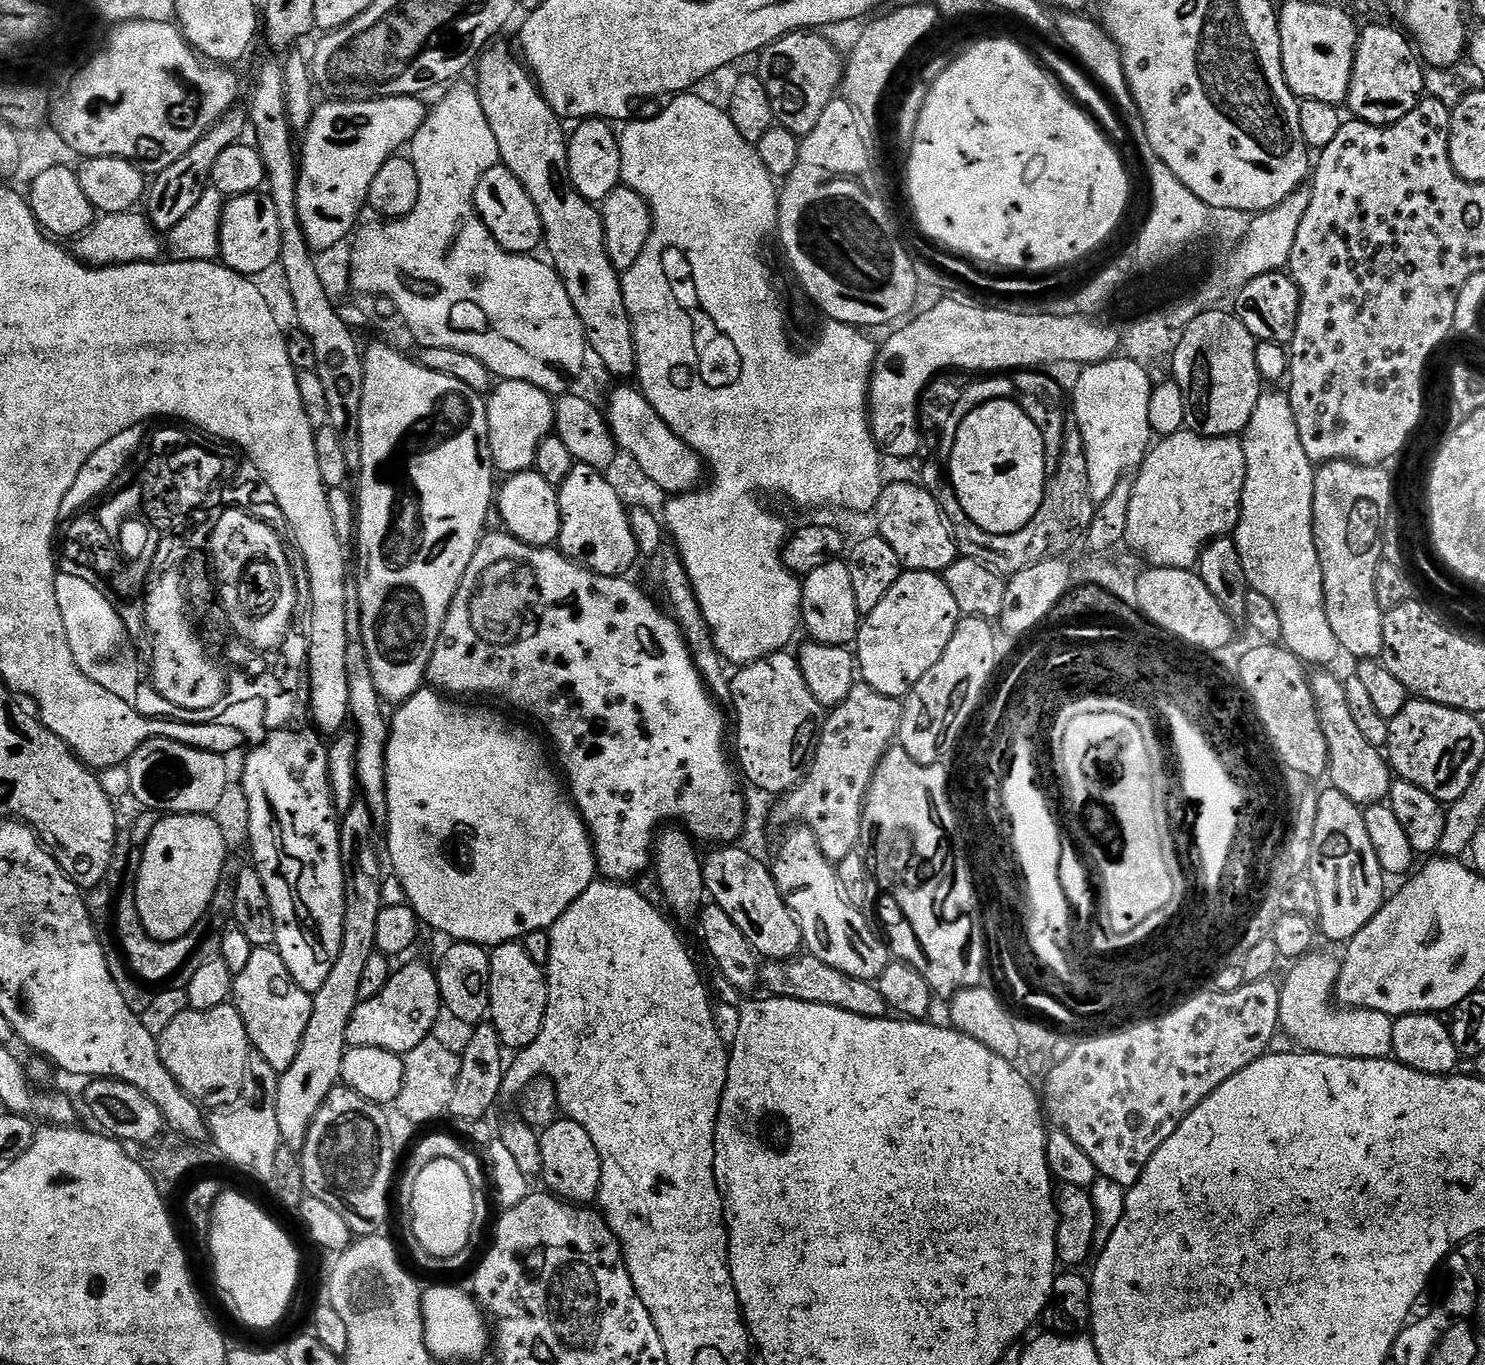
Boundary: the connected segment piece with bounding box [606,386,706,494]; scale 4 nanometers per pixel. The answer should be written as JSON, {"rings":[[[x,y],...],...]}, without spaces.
{"rings":[[[613,387],[607,398],[606,419],[608,427],[612,429],[612,436],[616,440],[617,449],[625,456],[634,457],[646,476],[656,482],[665,494],[693,491],[701,483],[699,480],[703,476],[705,479],[706,465],[704,461],[681,436],[674,434],[674,430],[660,417],[658,410],[654,410],[654,406],[644,397],[644,393],[640,391],[639,387]]]}

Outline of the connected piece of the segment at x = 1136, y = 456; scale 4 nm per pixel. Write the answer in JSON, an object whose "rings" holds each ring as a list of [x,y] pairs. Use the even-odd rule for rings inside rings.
{"rings":[[[1113,358],[1100,364],[1089,364],[1076,380],[1076,389],[1070,392],[1070,408],[1078,422],[1082,442],[1086,446],[1086,466],[1090,466],[1090,494],[1092,499],[1101,502],[1109,498],[1124,475],[1139,469],[1141,462],[1150,451],[1154,433],[1150,426],[1150,394],[1154,380],[1148,377],[1149,369],[1143,364]]]}

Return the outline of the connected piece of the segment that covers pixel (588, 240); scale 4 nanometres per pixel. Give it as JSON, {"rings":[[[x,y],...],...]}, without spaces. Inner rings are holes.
{"rings":[[[492,46],[481,55],[474,79],[476,93],[480,95],[482,110],[490,122],[490,130],[494,130],[494,138],[498,138],[500,159],[505,168],[509,168],[522,182],[526,194],[534,202],[544,226],[544,244],[548,248],[547,255],[562,282],[570,294],[570,302],[574,302],[574,310],[578,310],[578,318],[582,318],[582,326],[588,335],[588,347],[594,349],[612,378],[618,376],[636,376],[636,343],[632,319],[626,310],[624,286],[618,269],[610,262],[610,254],[606,250],[606,234],[601,209],[593,201],[582,198],[570,179],[568,169],[568,136],[565,125],[559,116],[546,102],[531,72],[522,63],[521,57],[508,48]]]}

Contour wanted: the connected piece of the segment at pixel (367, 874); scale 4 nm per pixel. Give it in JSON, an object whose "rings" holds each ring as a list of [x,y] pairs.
{"rings":[[[363,802],[352,804],[350,810],[343,813],[340,822],[346,890],[342,946],[338,950],[338,962],[334,962],[334,970],[330,970],[330,978],[326,978],[322,990],[311,993],[312,1013],[306,1025],[306,1034],[302,1034],[298,1058],[294,1058],[290,1070],[280,1073],[278,1082],[278,1134],[282,1144],[297,1153],[303,1152],[306,1134],[310,1134],[310,1126],[330,1090],[341,1083],[342,1058],[349,1050],[346,1026],[350,1026],[350,1018],[361,1002],[358,990],[362,973],[366,971],[370,958],[377,955],[374,938],[378,914],[384,909],[384,899],[380,876],[382,852],[376,849],[376,828],[377,821],[373,820],[372,812]]]}

